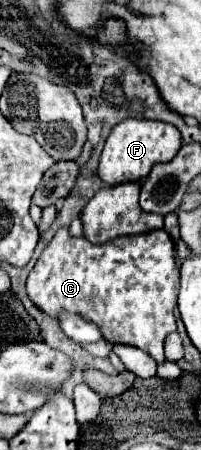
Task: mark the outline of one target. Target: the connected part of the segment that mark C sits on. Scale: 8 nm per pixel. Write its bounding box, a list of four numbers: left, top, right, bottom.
[27,227,179,363]

